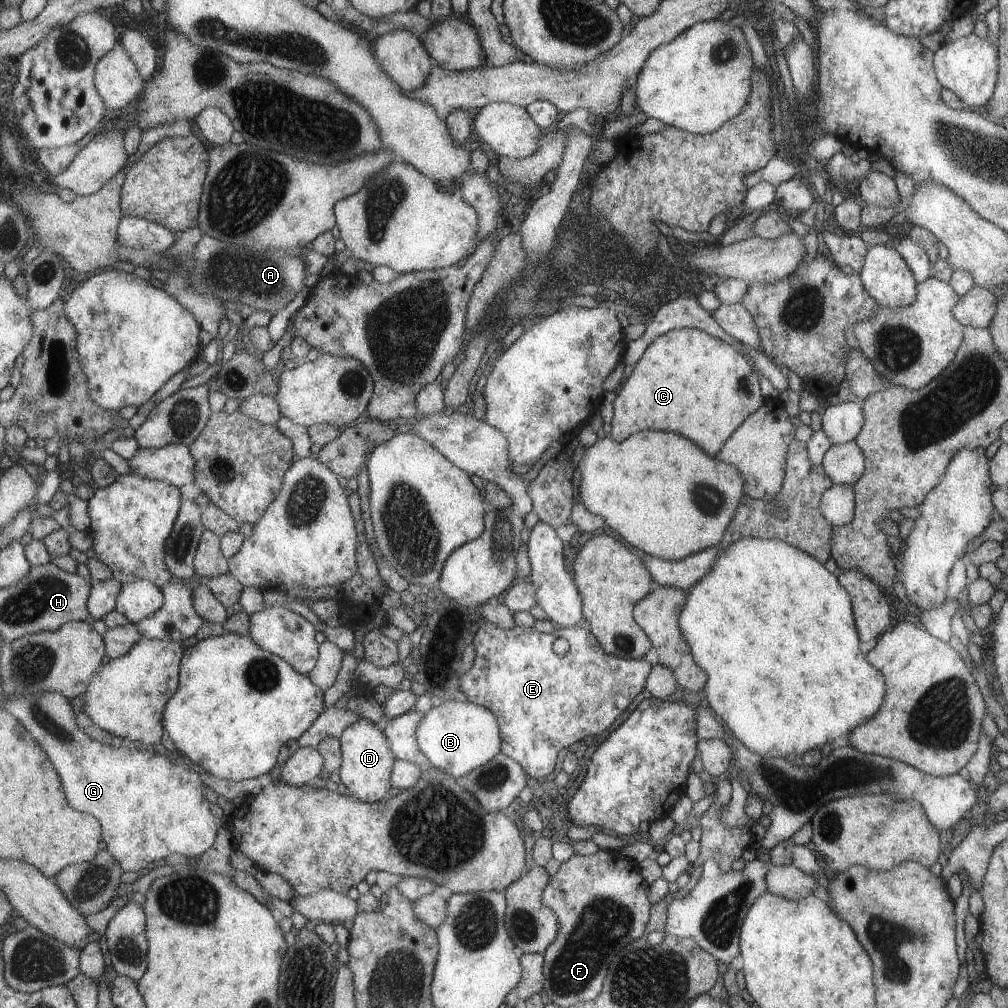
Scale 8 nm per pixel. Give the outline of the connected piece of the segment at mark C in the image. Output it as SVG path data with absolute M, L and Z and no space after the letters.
M689 327L673 329L656 336L634 364L629 377L611 403L611 440L623 442L637 431L665 430L693 441L709 456L721 450L725 440L747 416L753 414L763 400L760 392L760 374L743 353L717 337Z

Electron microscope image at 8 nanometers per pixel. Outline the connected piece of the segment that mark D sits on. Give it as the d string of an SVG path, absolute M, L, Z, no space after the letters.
M359 717L338 739L341 752L338 772L340 782L349 790L349 794L356 796L361 802L372 803L381 800L389 788L389 774L396 759L384 732L380 732L371 721Z

